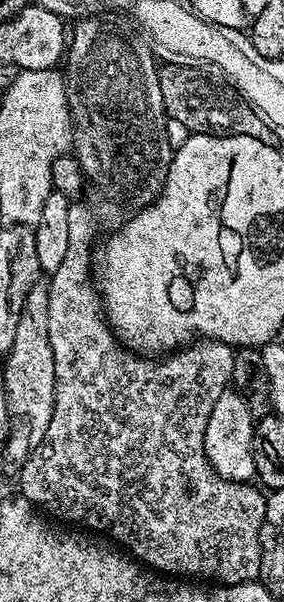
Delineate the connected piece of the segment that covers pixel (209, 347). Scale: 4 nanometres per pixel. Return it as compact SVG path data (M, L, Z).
M85 16L79 19L75 26L76 31L73 34L71 31L70 45L66 50L68 107L72 109L74 154L84 172L85 179L90 183L90 189L87 191L89 194L85 202L78 202L78 200L72 202L70 208L70 245L58 272L50 275L50 281L47 283L50 348L54 352L54 376L56 377L56 403L54 404L54 416L50 420L50 428L48 435L44 437L44 442L28 457L27 462L19 467L19 493L23 497L29 498L41 511L47 512L53 519L59 520L61 523L71 524L73 527L83 528L88 532L99 532L101 535L109 534L109 536L104 535L109 539L117 538L117 540L112 540L119 543L121 547L127 548L131 557L165 576L196 576L192 574L201 574L204 577L201 579L215 580L226 586L233 586L239 582L254 582L262 574L260 569L262 564L260 533L268 503L265 491L256 484L229 482L227 478L216 473L215 468L209 464L204 451L206 426L210 420L210 414L214 412L214 404L218 404L218 396L222 396L222 392L229 389L236 373L237 351L224 342L196 340L175 351L171 356L164 356L159 360L152 356L141 356L121 346L120 341L117 340L112 327L106 321L101 291L94 285L94 250L92 254L92 245L96 242L96 222L108 222L111 218L118 217L119 214L131 216L143 210L144 207L152 205L164 191L166 176L170 172L174 148L168 139L170 119L164 113L158 59L152 53L151 45L143 37L140 37L141 39L135 38L130 31L123 30L122 27L115 26L112 22L107 22L104 16Z

